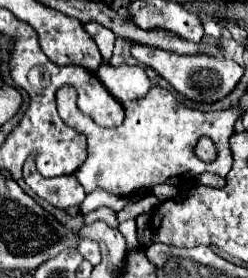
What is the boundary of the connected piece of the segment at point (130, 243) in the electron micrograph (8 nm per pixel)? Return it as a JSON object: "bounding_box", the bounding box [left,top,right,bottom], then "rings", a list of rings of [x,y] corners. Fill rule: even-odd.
{"bounding_box":[119,221,139,253],"rings":[[[123,221],[123,223],[119,223],[119,233],[125,237],[125,241],[127,241],[127,253],[131,253],[135,247],[139,249],[139,241],[137,241],[137,227],[135,227],[135,221]]]}

